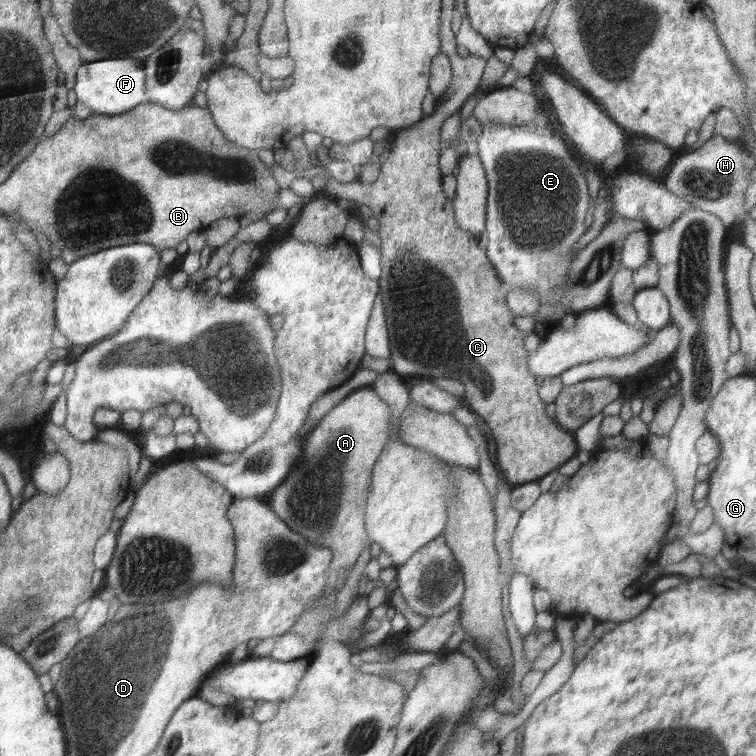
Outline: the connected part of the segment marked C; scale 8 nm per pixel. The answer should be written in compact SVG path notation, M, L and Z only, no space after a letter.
M458 54L449 58L452 80L448 89L454 87L454 92L417 125L391 133L392 150L389 157L383 161L374 185L362 184L359 180L348 184L338 182L326 165L313 166L306 171L305 176L313 179L318 174L326 174L327 190L331 195L338 200L350 199L360 205L371 206L374 209L374 217L379 220L379 234L382 240L379 247L380 294L385 302L389 341L392 343L392 371L399 375L424 374L432 379L450 377L461 380L465 385L466 405L482 419L482 428L490 430L496 442L494 463L501 476L514 485L538 482L575 457L580 449L574 434L561 428L554 418L547 415L547 405L540 399L536 376L528 370L529 352L524 344L528 334L514 325L514 313L510 312L506 303L509 288L498 277L494 265L490 263L483 239L472 236L472 233L458 227L454 217L454 205L443 192L443 175L438 167L442 123L479 92L480 80L487 65L486 58L471 54L466 58Z

